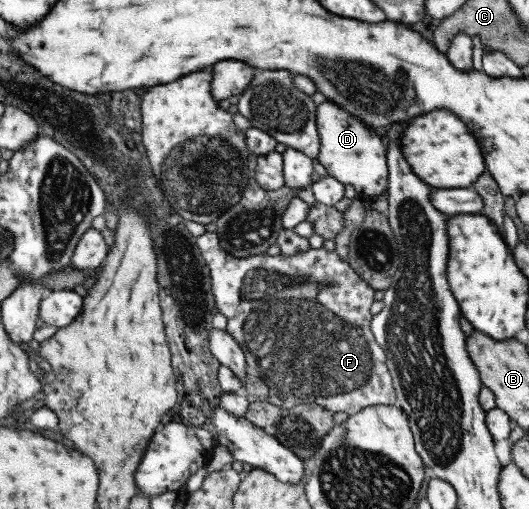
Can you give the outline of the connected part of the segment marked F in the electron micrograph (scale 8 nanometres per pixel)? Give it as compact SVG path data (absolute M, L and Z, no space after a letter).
M204 232L195 238L196 245L200 250L202 259L208 267L210 275L211 293L214 301L214 307L219 314L226 318L225 330L236 340L240 349L244 352L247 369L256 377L260 378L264 385L268 386L269 395L276 395L281 401L288 399L295 404L320 405L330 411L331 414L342 412L347 416L354 415L370 405L396 405L395 391L392 387L391 377L388 371L386 357L382 348L376 343L372 332L370 331L371 318L370 305L374 301L374 290L360 276L341 259L334 249L327 251L323 247L318 249L308 249L290 257L284 255L270 256L265 253L236 258L228 252L224 252L218 244L218 236L214 232Z

